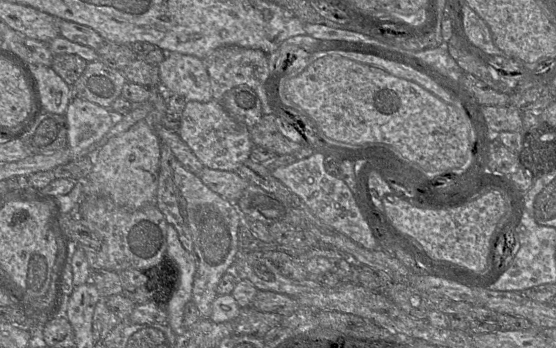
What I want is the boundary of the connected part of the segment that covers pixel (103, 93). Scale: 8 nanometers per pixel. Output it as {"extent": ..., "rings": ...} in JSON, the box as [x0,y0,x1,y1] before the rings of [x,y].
{"extent":[73,60,127,109],"rings":[[[97,60],[87,63],[83,74],[73,85],[73,92],[76,97],[110,109],[127,82],[120,70]]]}

